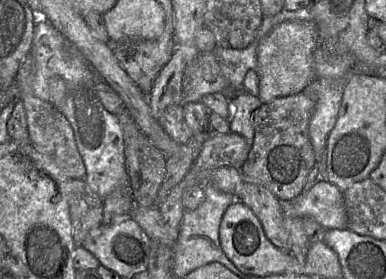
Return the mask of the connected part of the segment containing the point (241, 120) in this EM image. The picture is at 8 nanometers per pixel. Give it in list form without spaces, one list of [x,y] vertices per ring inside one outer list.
[[[242,91],[234,96],[230,103],[232,106],[232,115],[229,118],[230,131],[243,136],[247,143],[252,146],[254,129],[251,123],[251,116],[263,102],[258,96]]]

